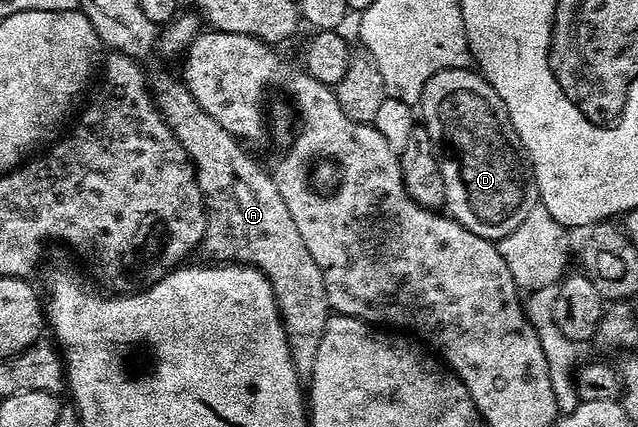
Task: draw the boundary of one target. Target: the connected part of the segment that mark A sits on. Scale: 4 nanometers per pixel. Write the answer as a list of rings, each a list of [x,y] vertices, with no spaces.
[[[149,70],[147,74],[149,93],[153,95],[153,104],[157,107],[171,132],[179,140],[179,144],[189,155],[194,174],[197,175],[197,186],[205,204],[205,241],[203,250],[210,254],[210,259],[221,264],[244,264],[253,266],[265,273],[277,302],[277,313],[285,326],[285,339],[289,341],[289,352],[293,357],[293,365],[298,375],[309,376],[313,372],[313,361],[319,348],[319,340],[323,340],[323,332],[327,320],[331,316],[331,307],[327,300],[327,292],[323,284],[323,273],[314,257],[307,250],[279,188],[273,182],[272,173],[263,170],[242,148],[242,143],[215,120],[215,116],[207,116],[203,108],[191,96],[184,81],[172,78],[165,70]]]

